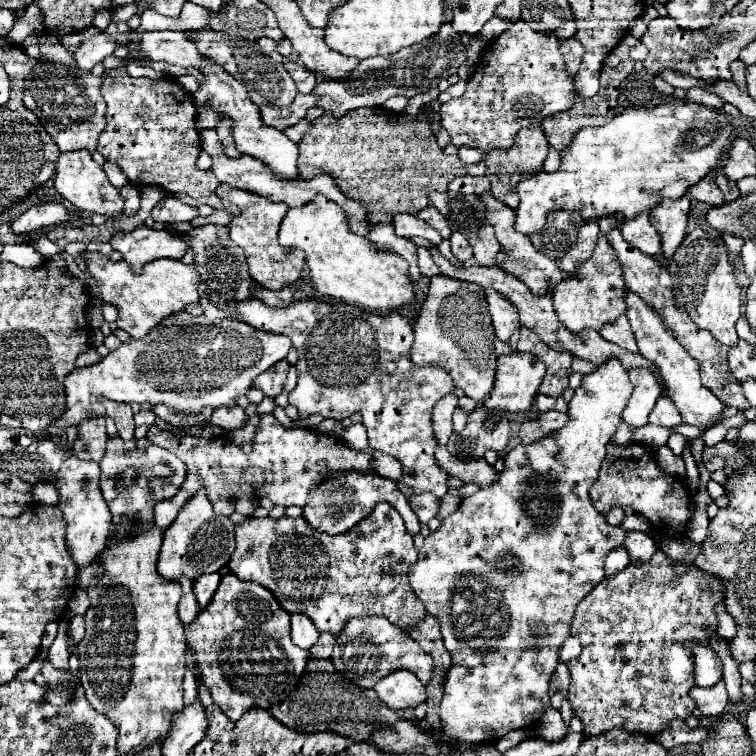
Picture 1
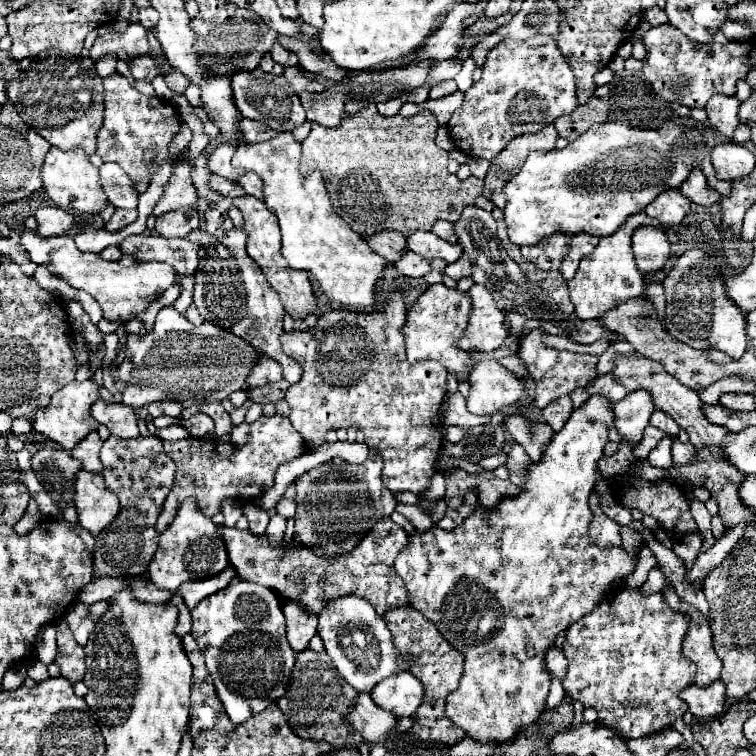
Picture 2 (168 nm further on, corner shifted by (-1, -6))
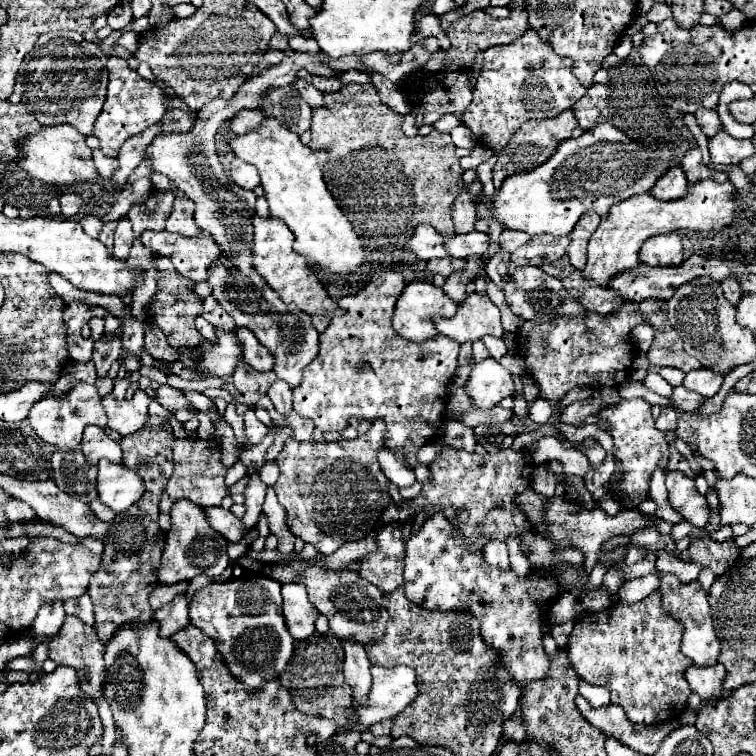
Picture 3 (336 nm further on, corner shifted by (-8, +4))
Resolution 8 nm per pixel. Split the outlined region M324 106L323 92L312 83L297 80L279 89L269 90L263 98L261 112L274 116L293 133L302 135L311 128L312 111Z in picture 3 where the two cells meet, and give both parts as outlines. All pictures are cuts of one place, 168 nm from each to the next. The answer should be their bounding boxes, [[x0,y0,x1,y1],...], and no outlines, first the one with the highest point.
[[293,79,324,109],[261,84,313,135]]

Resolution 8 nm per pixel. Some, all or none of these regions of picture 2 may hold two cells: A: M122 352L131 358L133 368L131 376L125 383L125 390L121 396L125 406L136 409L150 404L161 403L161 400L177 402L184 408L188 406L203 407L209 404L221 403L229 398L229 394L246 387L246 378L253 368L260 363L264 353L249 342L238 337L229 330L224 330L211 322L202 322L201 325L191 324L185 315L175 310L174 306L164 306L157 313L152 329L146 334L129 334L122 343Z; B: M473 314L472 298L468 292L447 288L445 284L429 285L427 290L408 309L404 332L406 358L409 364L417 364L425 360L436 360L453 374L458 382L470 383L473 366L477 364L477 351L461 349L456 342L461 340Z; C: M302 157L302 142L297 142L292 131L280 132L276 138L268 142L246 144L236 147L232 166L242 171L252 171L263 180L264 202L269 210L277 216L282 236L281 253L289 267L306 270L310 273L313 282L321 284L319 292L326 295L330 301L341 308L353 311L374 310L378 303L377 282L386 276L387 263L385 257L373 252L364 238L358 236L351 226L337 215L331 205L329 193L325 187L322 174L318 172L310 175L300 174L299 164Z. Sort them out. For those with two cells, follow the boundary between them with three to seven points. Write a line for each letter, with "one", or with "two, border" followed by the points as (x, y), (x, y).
A: one
B: one
C: one

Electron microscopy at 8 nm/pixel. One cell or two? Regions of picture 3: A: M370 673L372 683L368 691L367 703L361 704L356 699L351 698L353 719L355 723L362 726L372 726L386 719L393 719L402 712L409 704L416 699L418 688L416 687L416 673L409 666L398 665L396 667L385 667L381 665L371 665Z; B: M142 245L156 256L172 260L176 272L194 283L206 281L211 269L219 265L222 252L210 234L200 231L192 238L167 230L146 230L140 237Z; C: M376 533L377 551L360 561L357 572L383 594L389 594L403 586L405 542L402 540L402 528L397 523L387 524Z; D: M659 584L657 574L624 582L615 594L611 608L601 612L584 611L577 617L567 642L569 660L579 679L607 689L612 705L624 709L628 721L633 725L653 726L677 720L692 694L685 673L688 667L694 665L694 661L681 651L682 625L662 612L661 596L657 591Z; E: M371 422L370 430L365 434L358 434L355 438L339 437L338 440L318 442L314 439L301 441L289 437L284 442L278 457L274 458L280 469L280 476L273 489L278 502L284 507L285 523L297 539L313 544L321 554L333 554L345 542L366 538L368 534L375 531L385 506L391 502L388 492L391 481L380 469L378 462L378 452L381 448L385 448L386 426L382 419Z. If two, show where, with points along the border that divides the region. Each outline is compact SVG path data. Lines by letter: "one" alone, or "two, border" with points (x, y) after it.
A: one
B: one
C: one
D: two, border (656, 591), (634, 603), (622, 604), (615, 602)
E: one

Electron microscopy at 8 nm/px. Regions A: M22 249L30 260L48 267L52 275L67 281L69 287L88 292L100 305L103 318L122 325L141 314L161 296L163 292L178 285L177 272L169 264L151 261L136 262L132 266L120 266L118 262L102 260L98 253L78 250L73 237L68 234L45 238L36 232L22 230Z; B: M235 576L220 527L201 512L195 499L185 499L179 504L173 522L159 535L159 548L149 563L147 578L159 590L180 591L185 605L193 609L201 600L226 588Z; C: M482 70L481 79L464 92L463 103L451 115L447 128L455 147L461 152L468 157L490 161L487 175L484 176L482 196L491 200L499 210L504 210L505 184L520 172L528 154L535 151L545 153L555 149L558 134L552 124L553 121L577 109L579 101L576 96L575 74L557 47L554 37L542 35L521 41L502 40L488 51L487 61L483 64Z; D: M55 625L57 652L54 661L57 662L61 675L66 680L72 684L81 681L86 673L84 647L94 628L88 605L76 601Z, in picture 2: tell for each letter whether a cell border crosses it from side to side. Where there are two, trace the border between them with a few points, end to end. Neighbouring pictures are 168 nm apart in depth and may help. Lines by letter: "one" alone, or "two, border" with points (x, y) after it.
A: one
B: two, border (229, 564), (222, 571), (207, 578), (185, 582), (178, 590)
C: two, border (551, 123), (548, 123), (538, 131), (516, 135), (489, 160)
D: two, border (63, 618), (73, 638), (84, 646)

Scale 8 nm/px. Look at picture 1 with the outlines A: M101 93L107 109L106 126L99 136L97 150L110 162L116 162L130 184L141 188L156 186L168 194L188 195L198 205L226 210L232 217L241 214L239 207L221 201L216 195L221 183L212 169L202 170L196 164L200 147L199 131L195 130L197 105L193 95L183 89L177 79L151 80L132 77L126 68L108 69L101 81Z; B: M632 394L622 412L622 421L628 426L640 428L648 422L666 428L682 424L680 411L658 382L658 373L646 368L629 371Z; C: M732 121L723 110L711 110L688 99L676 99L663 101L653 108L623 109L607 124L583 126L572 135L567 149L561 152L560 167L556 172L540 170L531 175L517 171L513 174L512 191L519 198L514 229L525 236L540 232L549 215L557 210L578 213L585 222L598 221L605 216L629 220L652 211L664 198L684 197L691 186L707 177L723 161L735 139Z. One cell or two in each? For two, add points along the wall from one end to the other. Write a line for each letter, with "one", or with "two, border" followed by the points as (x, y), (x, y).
A: one
B: two, border (663, 394), (656, 400), (649, 413), (649, 421)
C: one

